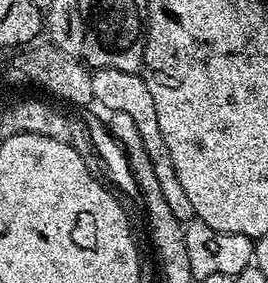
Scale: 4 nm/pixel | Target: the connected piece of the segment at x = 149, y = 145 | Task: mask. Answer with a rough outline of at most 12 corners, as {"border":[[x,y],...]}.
{"border":[[91,69],[93,101],[126,110],[181,222],[196,211],[178,182],[143,75]]}

